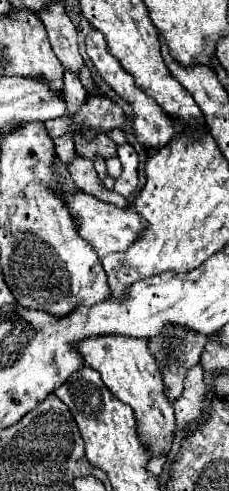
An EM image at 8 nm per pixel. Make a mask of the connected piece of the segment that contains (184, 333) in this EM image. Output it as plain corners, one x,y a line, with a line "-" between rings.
167,328
167,332
149,340
147,346
159,364
167,400
177,402
183,396
187,372
199,364
199,356
207,341
207,336
191,332
191,328

